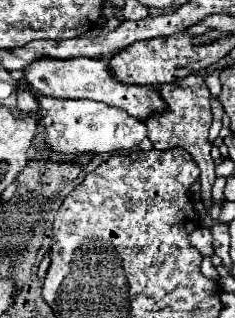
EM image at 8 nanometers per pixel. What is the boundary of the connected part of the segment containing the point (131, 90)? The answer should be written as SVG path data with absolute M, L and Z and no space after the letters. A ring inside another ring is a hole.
M40 59L24 71L24 79L38 95L48 95L56 99L92 99L112 107L120 107L138 119L148 119L148 115L154 115L156 111L162 111L166 107L164 99L160 99L158 87L120 83L112 75L112 69L98 59L68 59L68 61Z

